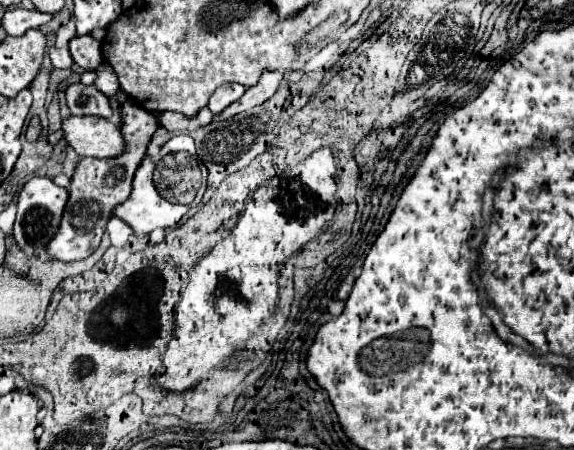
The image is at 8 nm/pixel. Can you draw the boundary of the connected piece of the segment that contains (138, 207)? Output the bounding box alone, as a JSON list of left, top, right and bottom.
[113,156,191,236]

